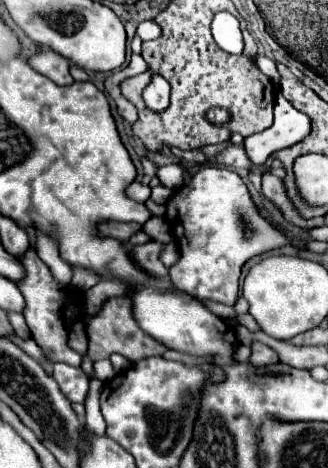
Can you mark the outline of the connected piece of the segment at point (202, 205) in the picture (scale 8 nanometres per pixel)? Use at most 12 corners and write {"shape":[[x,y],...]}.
{"shape":[[200,167],[164,217],[172,285],[238,301],[248,259],[290,243],[242,177]]}

